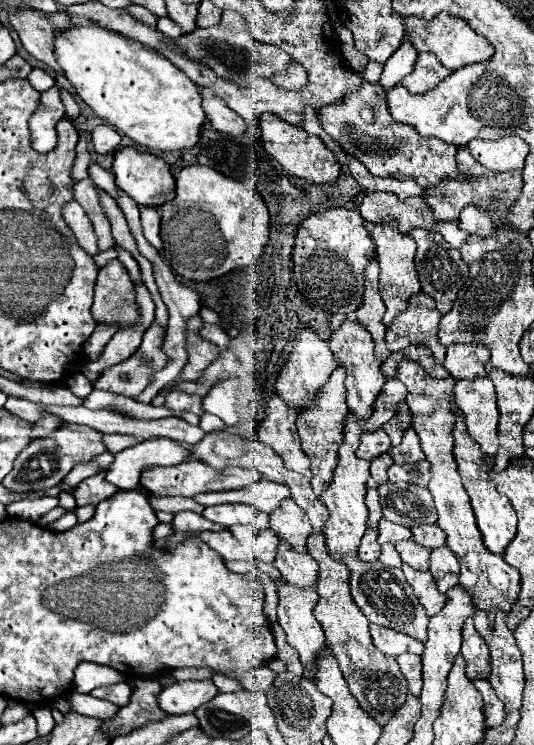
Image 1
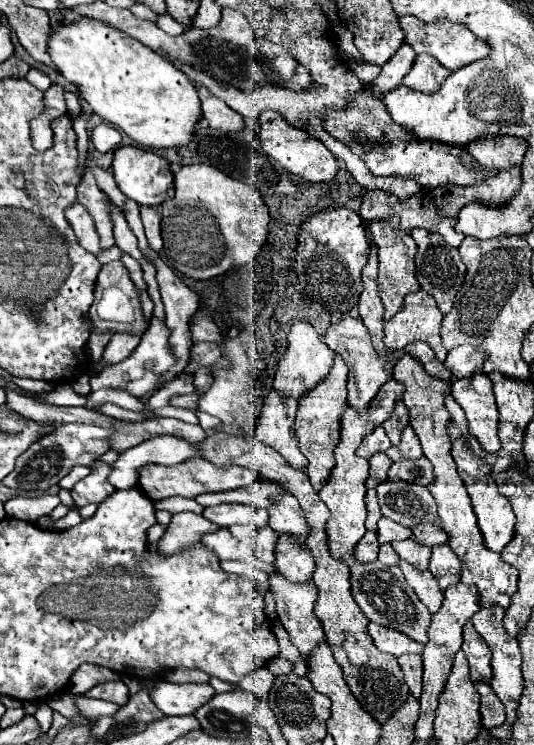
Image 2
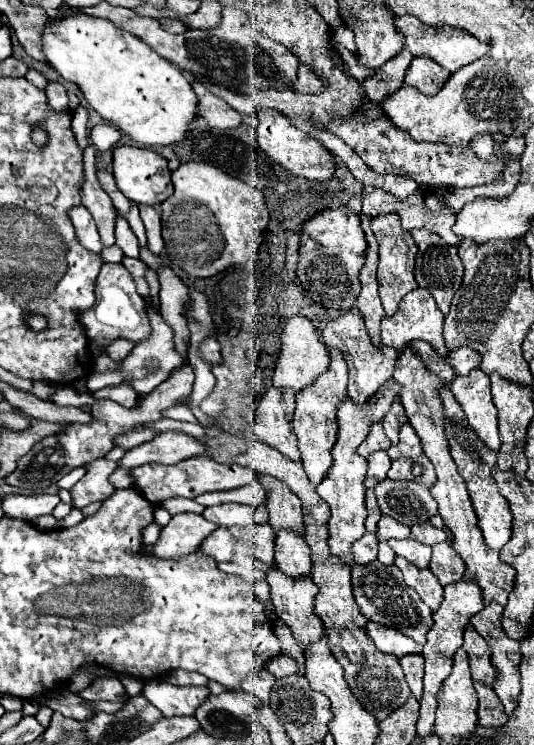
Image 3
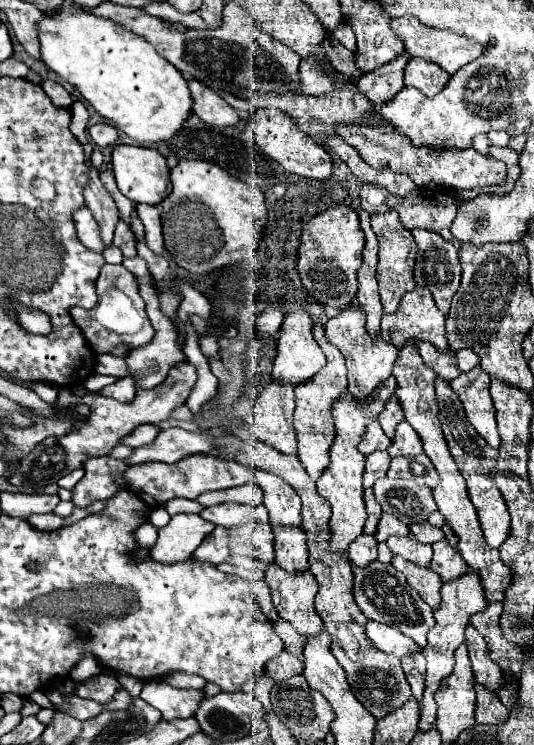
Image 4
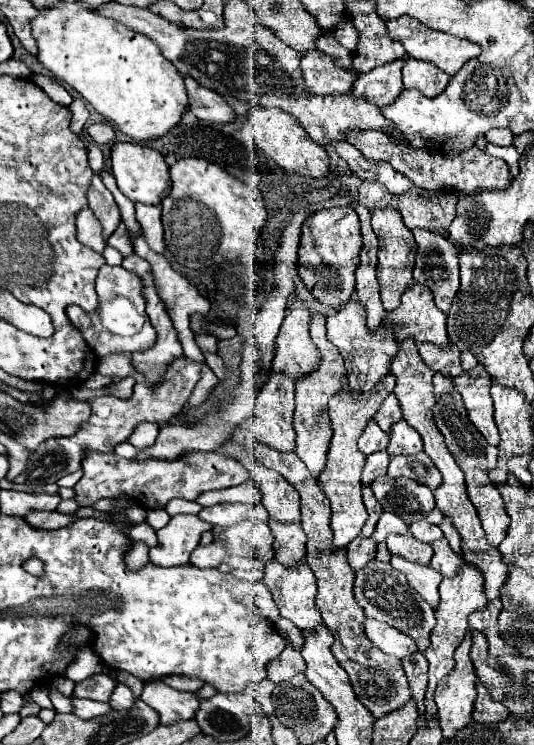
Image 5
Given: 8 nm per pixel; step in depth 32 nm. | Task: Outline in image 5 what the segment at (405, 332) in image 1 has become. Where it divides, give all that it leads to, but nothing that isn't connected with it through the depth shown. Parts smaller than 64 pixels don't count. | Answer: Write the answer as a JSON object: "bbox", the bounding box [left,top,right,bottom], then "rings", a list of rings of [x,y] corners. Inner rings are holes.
{"bbox":[382,284,448,348],"rings":[[[416,284],[402,294],[402,304],[384,316],[382,324],[390,324],[394,340],[412,338],[416,342],[432,342],[440,348],[448,346],[446,314],[440,312],[426,286]]]}

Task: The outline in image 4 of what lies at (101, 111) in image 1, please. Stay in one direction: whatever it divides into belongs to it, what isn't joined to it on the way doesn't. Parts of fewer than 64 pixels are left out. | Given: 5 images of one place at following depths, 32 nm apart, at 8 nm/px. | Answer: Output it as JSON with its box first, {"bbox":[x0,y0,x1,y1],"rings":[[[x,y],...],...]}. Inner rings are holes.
{"bbox":[38,6,192,144],"rings":[[[64,6],[56,14],[44,14],[42,22],[38,24],[38,38],[40,38],[40,52],[44,64],[54,70],[62,80],[76,86],[76,90],[86,98],[86,102],[106,120],[118,126],[124,134],[140,144],[156,144],[168,142],[184,128],[184,122],[192,114],[192,94],[188,82],[182,72],[178,72],[170,62],[166,62],[158,52],[154,52],[152,44],[146,44],[134,32],[126,32],[120,24],[112,20],[86,14],[80,6]]]}

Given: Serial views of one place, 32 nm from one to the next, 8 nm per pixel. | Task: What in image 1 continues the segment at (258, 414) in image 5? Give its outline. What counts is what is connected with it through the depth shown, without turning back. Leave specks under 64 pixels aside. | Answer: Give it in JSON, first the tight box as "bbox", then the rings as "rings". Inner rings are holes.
{"bbox":[258,394,312,480],"rings":[[[274,394],[266,406],[266,418],[260,424],[258,436],[260,442],[270,446],[284,460],[286,468],[312,480],[310,458],[300,448],[296,418],[298,414],[294,412],[294,408],[286,406],[286,402]]]}

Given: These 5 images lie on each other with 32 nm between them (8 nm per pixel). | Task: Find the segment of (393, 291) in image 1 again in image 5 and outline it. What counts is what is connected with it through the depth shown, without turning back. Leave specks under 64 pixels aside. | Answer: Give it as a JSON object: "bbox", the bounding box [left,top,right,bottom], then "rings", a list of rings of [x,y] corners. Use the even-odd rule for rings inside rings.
{"bbox":[372,208,416,312],"rings":[[[386,208],[386,212],[372,212],[372,228],[378,236],[378,282],[380,282],[380,298],[386,312],[392,312],[400,304],[400,296],[404,290],[414,286],[412,268],[416,258],[416,244],[412,232],[402,224],[402,216],[394,212],[394,208]]]}

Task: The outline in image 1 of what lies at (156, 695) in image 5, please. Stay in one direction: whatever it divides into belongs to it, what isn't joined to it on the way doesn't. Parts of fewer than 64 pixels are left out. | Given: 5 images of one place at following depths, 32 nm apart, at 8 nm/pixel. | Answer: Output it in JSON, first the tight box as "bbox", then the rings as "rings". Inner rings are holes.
{"bbox":[158,680,218,714],"rings":[[[186,680],[186,682],[176,682],[172,686],[164,686],[158,704],[164,708],[168,714],[188,714],[194,712],[200,704],[212,700],[218,694],[218,688],[214,686],[212,680]]]}

